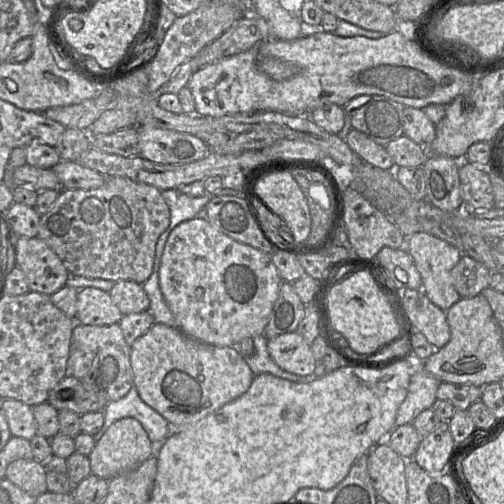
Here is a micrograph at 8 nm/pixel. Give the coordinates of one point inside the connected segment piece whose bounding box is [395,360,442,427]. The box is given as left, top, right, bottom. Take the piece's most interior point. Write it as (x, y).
(421, 395)

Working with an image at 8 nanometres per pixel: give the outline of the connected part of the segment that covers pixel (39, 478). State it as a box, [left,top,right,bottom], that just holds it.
[5,459,48,497]

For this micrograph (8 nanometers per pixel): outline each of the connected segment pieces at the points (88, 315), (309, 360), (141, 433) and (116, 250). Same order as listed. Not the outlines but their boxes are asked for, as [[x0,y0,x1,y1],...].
[[75,287,123,325],[267,331,317,376],[88,417,156,479],[38,176,170,284]]

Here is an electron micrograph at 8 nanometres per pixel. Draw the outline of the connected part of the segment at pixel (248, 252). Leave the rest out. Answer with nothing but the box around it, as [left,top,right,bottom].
[159,217,281,348]

